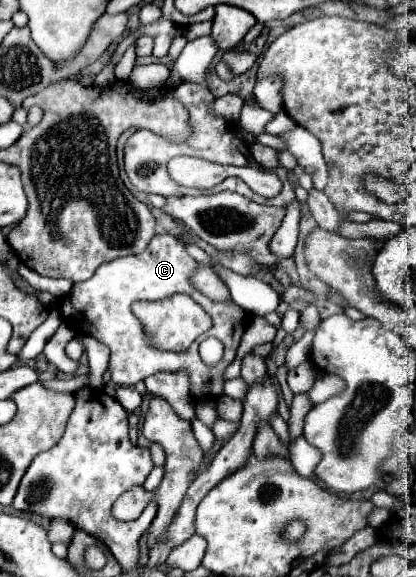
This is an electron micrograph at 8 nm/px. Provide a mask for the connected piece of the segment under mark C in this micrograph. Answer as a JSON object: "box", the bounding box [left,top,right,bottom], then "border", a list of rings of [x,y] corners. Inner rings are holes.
{"box":[60,234,245,400],"border":[[[157,234],[151,238],[149,246],[141,254],[125,256],[125,258],[115,258],[111,262],[101,264],[95,274],[81,282],[73,284],[71,292],[63,299],[60,306],[61,316],[69,324],[69,320],[75,320],[77,332],[93,336],[99,342],[107,344],[111,351],[109,370],[111,380],[121,386],[133,386],[139,380],[145,380],[147,376],[155,372],[187,372],[189,382],[191,382],[191,396],[195,400],[207,400],[207,398],[218,398],[223,395],[223,384],[225,383],[225,368],[233,362],[237,346],[241,342],[241,336],[245,332],[245,312],[235,304],[223,304],[223,302],[213,302],[201,292],[197,292],[189,284],[189,276],[195,270],[197,262],[189,256],[183,240],[173,234]],[[174,294],[189,294],[213,320],[213,326],[209,332],[201,334],[187,352],[175,354],[175,352],[159,352],[153,350],[143,334],[141,322],[131,314],[131,304],[135,300],[157,301],[161,298]],[[215,336],[223,342],[225,346],[225,356],[217,366],[205,366],[199,358],[199,344]]]}

